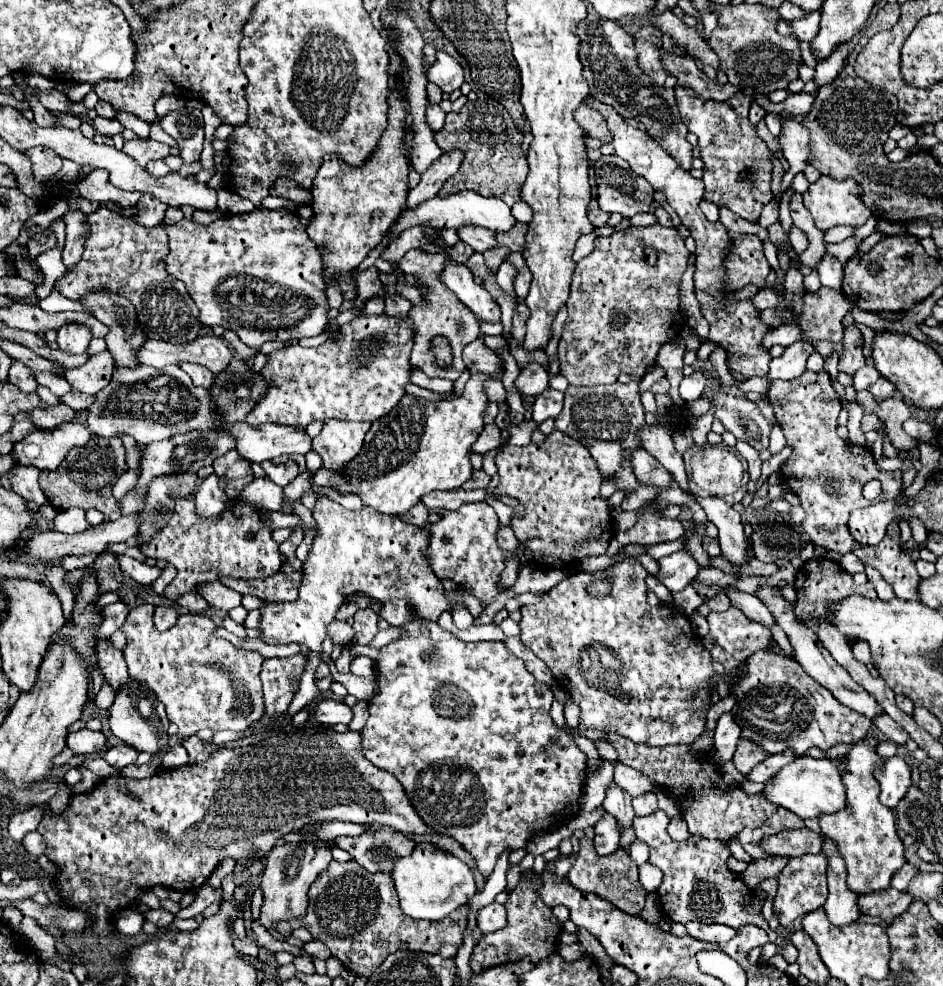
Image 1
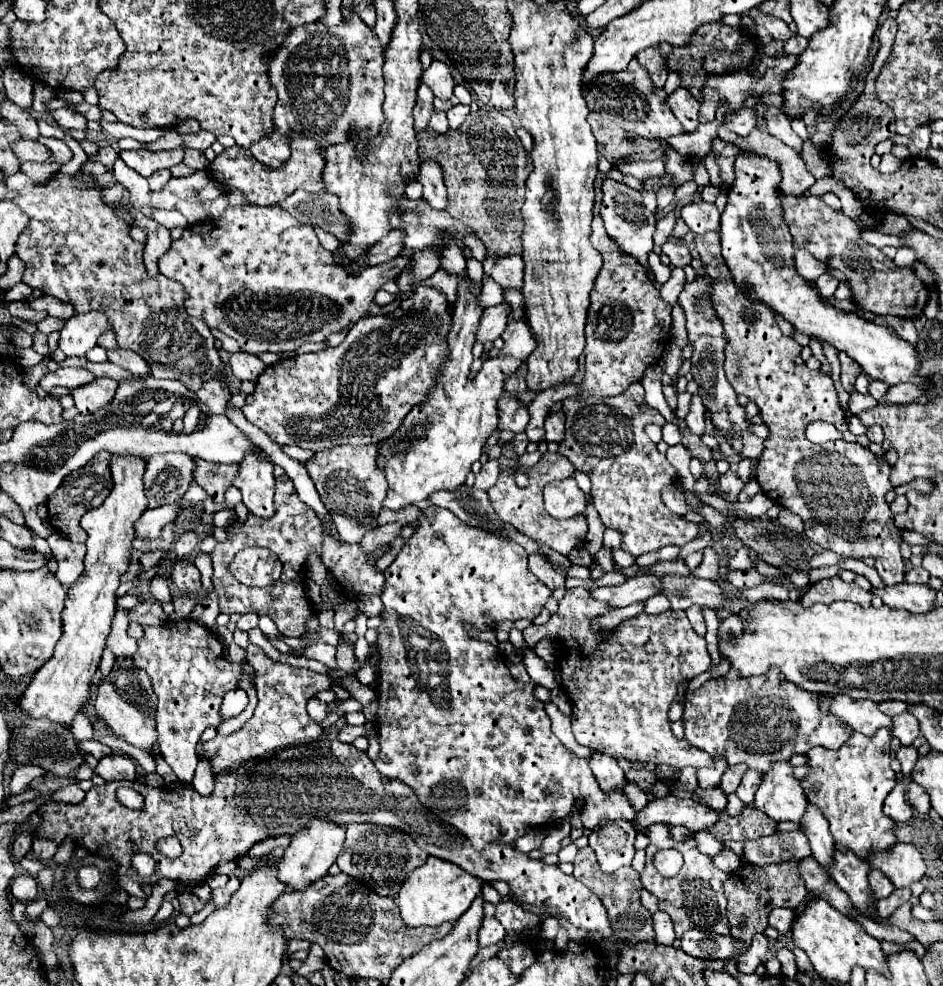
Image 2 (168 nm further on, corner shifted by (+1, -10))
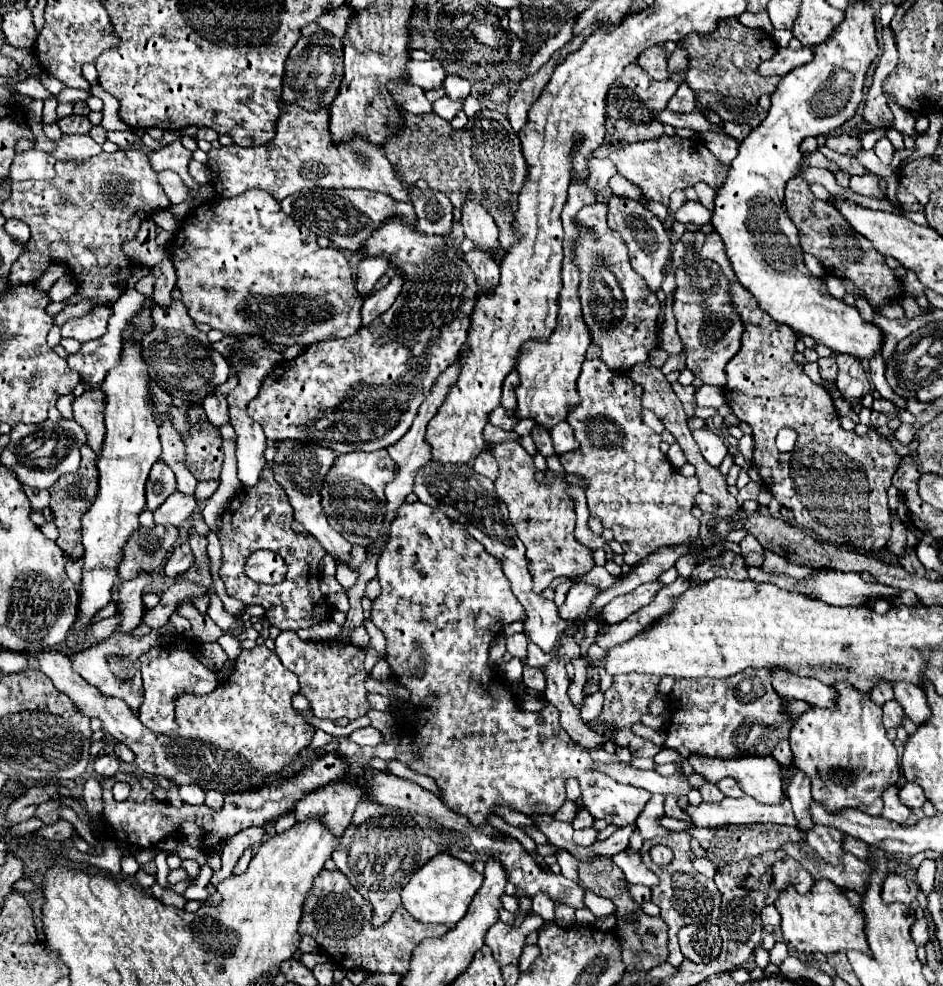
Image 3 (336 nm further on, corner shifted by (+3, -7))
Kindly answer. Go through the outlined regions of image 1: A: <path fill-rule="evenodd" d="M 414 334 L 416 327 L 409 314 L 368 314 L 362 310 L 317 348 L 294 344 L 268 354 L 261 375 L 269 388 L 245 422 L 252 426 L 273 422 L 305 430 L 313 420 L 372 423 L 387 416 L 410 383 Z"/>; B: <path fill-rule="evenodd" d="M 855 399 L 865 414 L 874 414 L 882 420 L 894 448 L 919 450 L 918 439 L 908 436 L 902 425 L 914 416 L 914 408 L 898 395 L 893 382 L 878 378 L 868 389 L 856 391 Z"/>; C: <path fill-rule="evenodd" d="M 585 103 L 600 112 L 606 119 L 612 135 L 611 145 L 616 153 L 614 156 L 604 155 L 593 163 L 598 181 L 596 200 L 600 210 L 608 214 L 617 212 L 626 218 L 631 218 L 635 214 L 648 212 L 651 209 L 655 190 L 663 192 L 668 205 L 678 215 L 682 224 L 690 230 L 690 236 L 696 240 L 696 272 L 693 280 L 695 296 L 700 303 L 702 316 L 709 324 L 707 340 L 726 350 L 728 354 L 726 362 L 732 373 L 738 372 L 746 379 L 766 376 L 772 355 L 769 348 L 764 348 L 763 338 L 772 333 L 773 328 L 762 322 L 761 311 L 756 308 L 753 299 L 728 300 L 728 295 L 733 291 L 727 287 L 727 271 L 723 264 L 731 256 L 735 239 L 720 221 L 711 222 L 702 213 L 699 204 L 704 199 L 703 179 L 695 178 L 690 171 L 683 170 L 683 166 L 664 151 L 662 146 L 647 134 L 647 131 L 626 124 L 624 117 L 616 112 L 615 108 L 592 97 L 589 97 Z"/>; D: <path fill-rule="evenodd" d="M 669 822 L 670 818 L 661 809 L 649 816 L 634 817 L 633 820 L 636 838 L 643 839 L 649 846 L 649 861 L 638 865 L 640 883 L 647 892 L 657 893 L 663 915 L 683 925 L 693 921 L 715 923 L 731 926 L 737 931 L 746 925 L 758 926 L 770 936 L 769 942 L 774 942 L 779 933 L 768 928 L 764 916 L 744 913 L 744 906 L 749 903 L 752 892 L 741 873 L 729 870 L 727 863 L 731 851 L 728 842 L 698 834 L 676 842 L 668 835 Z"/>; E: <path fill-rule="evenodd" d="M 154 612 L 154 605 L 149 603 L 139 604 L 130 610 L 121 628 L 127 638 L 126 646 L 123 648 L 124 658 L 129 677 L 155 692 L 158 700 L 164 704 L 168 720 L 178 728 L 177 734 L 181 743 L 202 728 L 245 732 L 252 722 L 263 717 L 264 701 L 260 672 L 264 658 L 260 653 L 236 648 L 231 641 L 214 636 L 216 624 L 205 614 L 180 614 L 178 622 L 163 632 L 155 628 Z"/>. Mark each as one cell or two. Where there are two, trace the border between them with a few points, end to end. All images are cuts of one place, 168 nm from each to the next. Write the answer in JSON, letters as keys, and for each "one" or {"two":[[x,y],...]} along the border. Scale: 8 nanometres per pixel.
{"A":"one","B":{"two":[[866,390],[877,399],[897,394]]},"C":{"two":[[616,155],[622,158],[638,175],[643,177],[654,191]]},"D":{"two":[[648,861],[661,871],[662,876],[656,889],[657,892]]},"E":"one"}

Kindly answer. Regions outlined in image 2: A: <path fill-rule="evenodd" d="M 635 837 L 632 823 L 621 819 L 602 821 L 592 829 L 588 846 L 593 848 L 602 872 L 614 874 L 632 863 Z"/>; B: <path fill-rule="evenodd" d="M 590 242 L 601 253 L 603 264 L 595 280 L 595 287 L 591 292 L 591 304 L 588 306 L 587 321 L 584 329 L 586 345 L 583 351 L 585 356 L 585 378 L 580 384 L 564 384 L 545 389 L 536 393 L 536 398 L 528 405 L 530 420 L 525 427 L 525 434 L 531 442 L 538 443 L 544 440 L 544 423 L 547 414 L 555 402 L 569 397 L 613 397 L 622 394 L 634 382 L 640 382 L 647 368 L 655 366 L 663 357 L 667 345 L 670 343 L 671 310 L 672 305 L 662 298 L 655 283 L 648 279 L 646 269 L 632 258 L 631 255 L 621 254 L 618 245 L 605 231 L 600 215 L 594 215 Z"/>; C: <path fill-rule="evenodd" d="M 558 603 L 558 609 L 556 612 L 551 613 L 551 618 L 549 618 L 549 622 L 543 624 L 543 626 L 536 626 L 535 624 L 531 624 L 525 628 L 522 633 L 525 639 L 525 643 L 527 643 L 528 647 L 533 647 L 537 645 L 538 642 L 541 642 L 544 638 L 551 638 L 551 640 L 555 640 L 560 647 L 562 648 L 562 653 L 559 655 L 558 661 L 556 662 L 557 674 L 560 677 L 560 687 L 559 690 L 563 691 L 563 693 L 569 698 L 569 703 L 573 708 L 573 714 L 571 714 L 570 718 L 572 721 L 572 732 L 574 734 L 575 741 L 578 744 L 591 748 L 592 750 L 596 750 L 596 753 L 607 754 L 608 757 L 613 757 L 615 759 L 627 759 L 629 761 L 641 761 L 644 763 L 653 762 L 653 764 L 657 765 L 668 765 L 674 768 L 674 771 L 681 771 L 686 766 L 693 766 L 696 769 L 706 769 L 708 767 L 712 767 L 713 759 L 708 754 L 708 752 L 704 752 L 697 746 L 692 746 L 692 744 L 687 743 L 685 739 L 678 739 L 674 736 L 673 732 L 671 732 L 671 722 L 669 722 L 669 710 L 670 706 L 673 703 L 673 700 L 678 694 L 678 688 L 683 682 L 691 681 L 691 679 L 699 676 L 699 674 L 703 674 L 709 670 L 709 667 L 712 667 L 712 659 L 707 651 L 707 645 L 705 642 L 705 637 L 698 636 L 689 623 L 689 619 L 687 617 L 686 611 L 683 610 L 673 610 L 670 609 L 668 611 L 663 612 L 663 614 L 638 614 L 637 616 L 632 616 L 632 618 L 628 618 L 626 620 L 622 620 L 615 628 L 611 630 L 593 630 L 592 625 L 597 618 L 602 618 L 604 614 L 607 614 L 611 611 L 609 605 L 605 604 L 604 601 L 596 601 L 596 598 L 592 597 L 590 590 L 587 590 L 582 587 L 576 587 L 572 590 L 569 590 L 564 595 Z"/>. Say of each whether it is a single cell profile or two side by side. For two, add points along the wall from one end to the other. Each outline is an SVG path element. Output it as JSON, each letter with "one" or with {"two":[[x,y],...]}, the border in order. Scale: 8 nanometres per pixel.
{"A":"one","B":"one","C":"one"}

